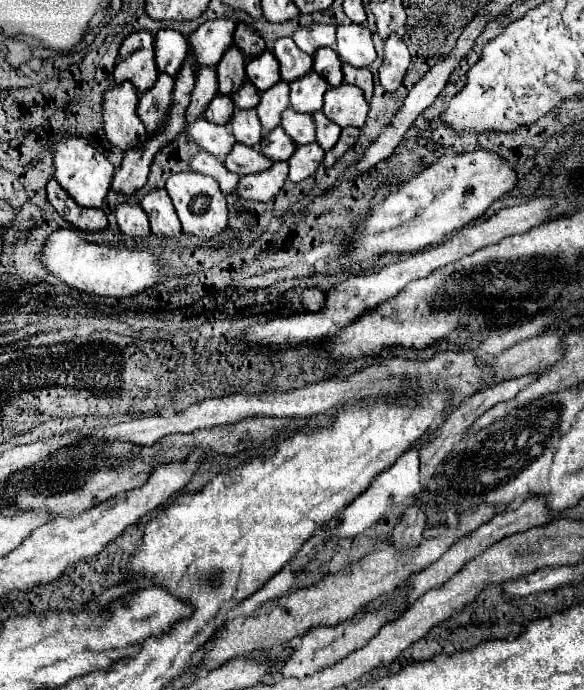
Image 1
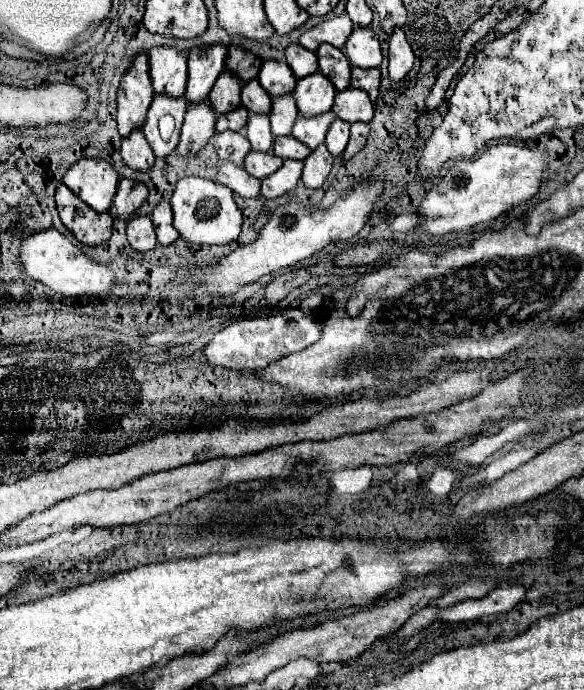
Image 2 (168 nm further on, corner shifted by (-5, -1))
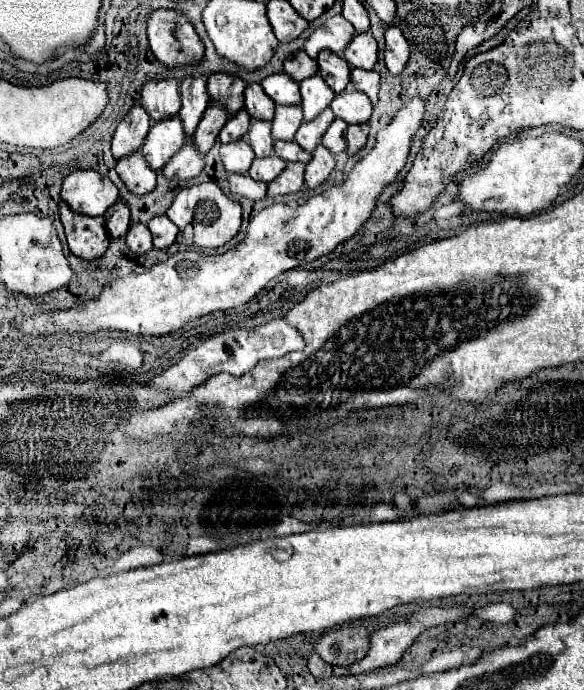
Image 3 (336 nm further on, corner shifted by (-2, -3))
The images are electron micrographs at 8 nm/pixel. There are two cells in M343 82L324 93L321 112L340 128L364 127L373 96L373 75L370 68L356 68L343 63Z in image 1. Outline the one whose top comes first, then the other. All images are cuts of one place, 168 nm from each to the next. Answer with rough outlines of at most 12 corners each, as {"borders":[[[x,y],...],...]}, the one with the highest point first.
{"borders":[[[343,63],[343,82],[362,90],[367,103],[373,96],[370,68]],[[341,82],[324,93],[321,112],[340,128],[364,127],[369,103]]]}

